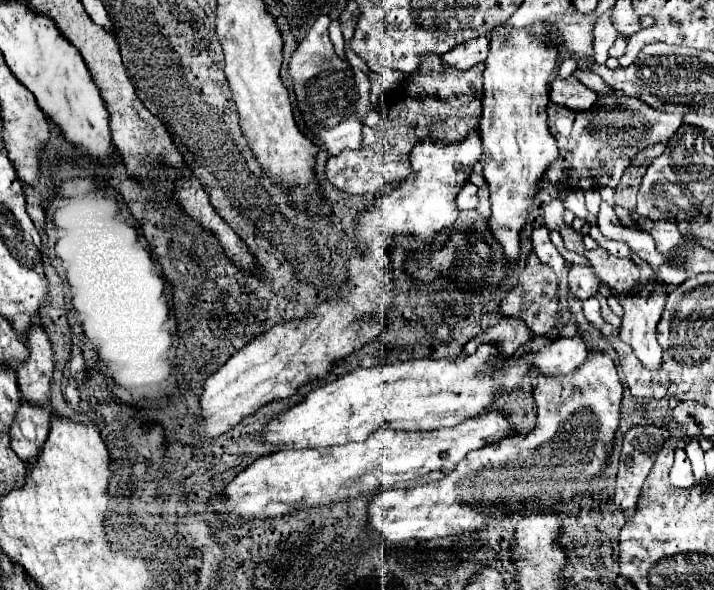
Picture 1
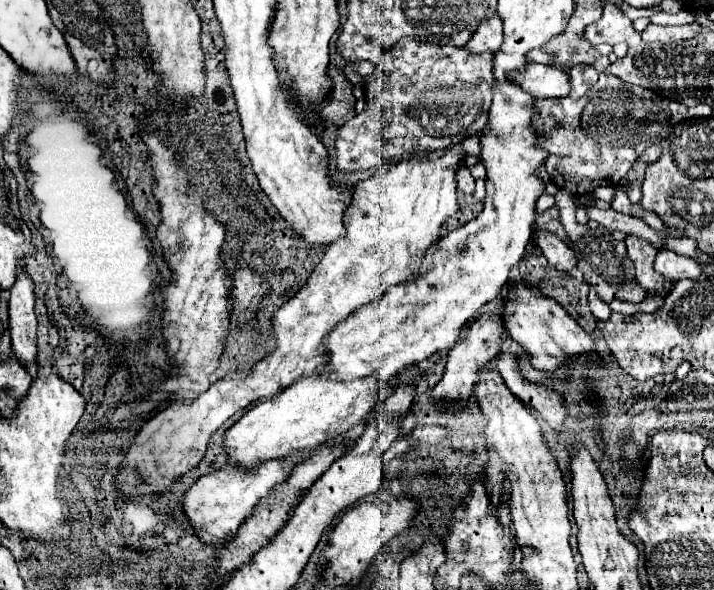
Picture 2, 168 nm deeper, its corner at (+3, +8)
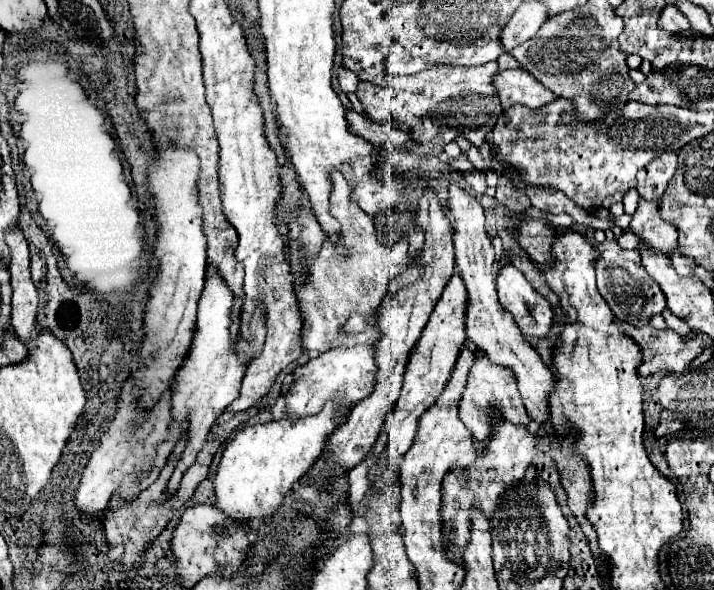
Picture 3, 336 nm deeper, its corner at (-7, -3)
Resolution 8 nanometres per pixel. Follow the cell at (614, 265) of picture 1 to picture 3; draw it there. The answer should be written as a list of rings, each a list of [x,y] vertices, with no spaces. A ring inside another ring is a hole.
[[[605,241],[597,245],[597,249],[601,251],[597,263],[597,287],[619,321],[629,323],[633,327],[645,327],[649,325],[653,315],[663,313],[667,309],[663,291],[659,291],[659,285],[647,275],[647,271],[643,271],[637,251],[623,249],[617,241]]]

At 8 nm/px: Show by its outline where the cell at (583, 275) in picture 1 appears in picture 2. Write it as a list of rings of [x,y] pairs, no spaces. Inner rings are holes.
[[[537,232],[537,234],[533,234],[533,242],[541,248],[541,252],[557,268],[559,274],[569,274],[573,268],[577,268],[575,252],[555,234]]]

